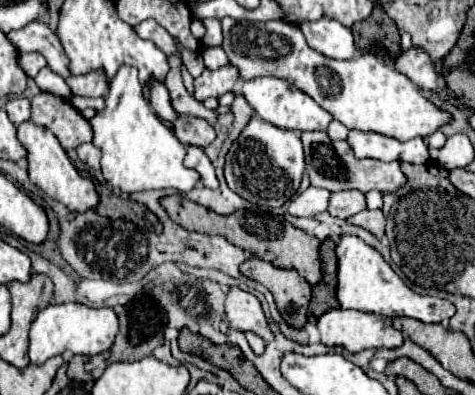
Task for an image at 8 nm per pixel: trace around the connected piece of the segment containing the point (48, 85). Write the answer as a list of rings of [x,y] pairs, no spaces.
[[[44,67],[40,69],[40,73],[36,75],[36,83],[42,91],[48,91],[48,93],[54,93],[58,97],[64,97],[64,99],[70,99],[72,97],[72,91],[68,89],[64,77],[60,77],[58,73],[54,73],[50,67]]]

